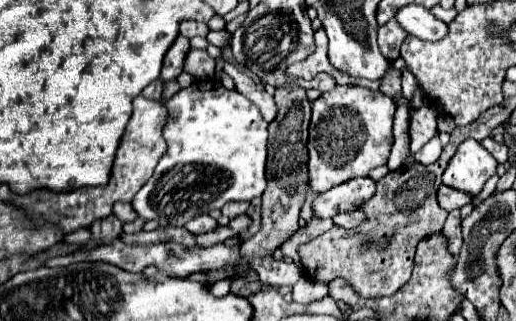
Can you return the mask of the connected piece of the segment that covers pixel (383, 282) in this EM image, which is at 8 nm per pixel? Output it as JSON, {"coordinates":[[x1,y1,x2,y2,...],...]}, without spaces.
{"coordinates":[[481,116,465,128,455,128,451,132,451,142,443,148,437,162,425,166,409,160,399,170,389,172,383,180,379,180,377,194,359,208,367,216,367,220,355,228,355,234,341,234,341,240,333,240,331,230,327,230,321,236,299,246,303,276,323,284,329,284,335,278,343,278,363,298,391,296,393,292,397,292,411,276,417,242,433,232,439,232,445,224,447,212,437,204,435,194,449,158,455,154,457,146,463,140,475,138,477,142,481,142,483,138,487,138,497,126,495,120,497,118,493,116]]}

